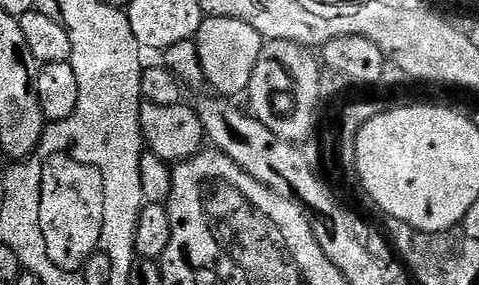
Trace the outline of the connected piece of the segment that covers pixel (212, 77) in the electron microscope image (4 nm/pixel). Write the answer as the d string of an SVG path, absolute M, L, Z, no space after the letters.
M205 17L194 41L200 50L201 68L207 85L212 86L213 91L226 98L236 98L234 96L243 95L249 89L252 71L264 43L262 36L252 26L234 18Z

